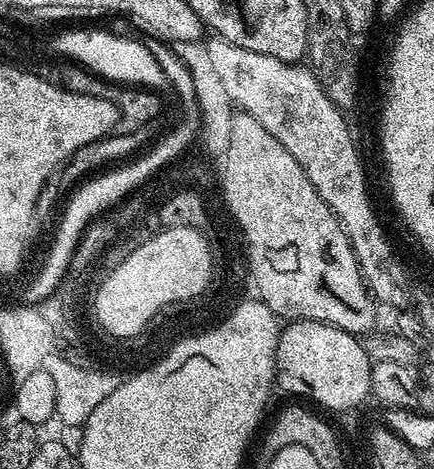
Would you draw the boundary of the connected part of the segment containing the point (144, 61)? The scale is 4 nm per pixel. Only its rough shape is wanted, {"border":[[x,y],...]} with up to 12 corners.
{"border":[[75,29],[56,54],[111,83],[163,91],[142,40]]}

